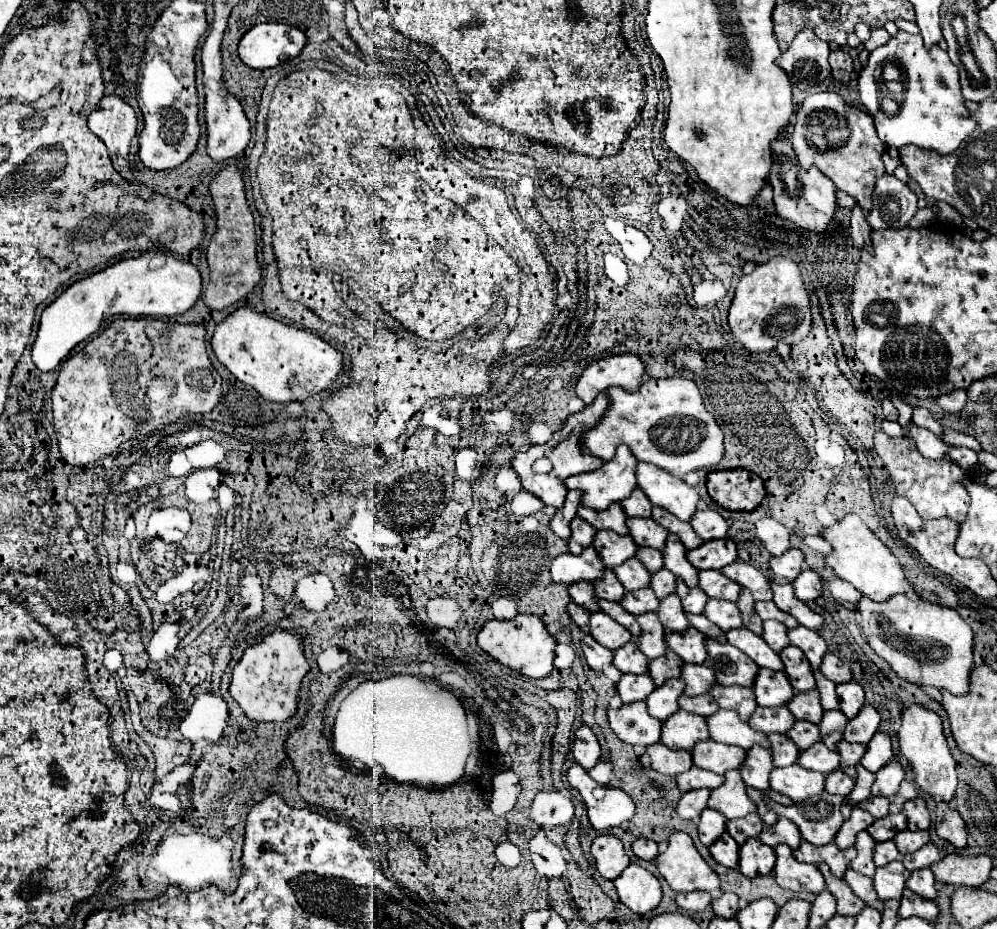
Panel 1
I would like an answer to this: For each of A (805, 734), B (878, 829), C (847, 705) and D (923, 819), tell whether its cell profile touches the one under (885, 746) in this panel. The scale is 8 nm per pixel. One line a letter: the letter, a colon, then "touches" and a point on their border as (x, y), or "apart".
A: apart
B: apart
C: apart
D: apart

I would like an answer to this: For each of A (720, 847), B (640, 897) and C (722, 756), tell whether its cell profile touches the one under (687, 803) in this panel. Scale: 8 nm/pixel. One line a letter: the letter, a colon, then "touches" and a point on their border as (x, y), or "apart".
A: apart
B: apart
C: apart

